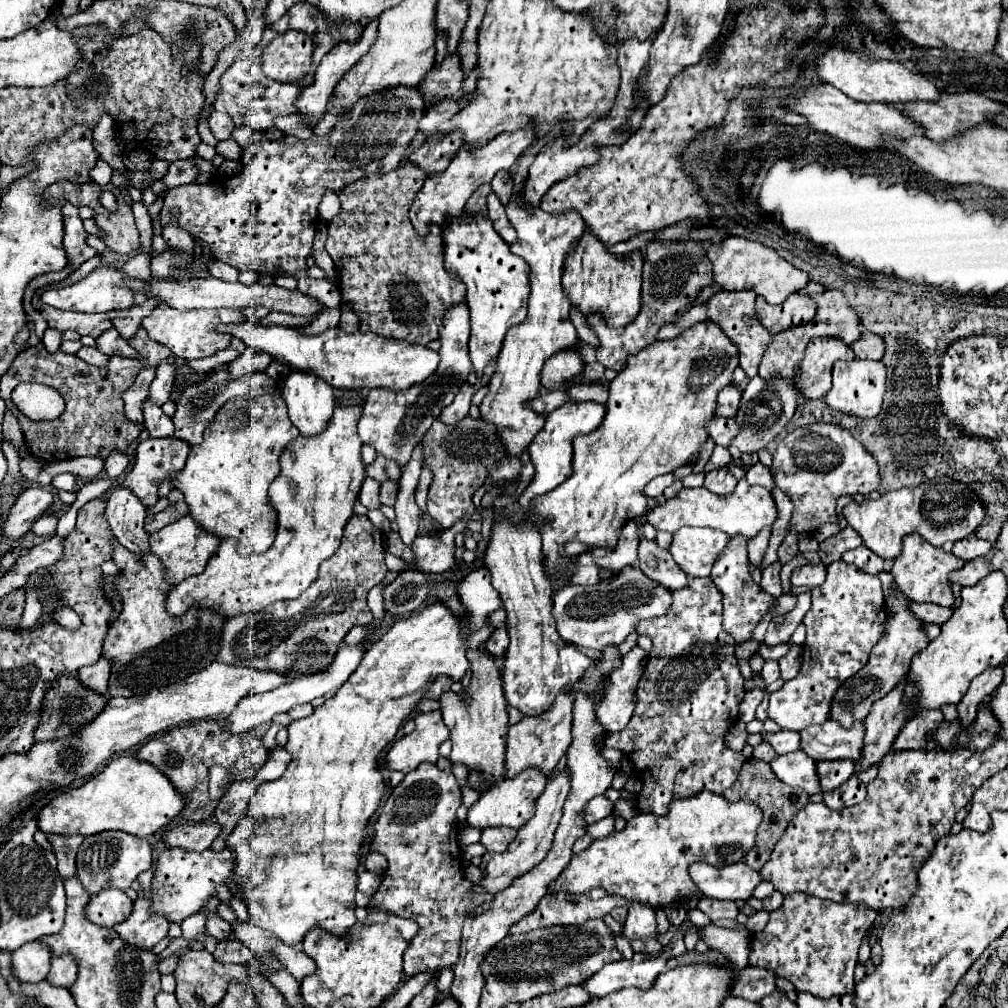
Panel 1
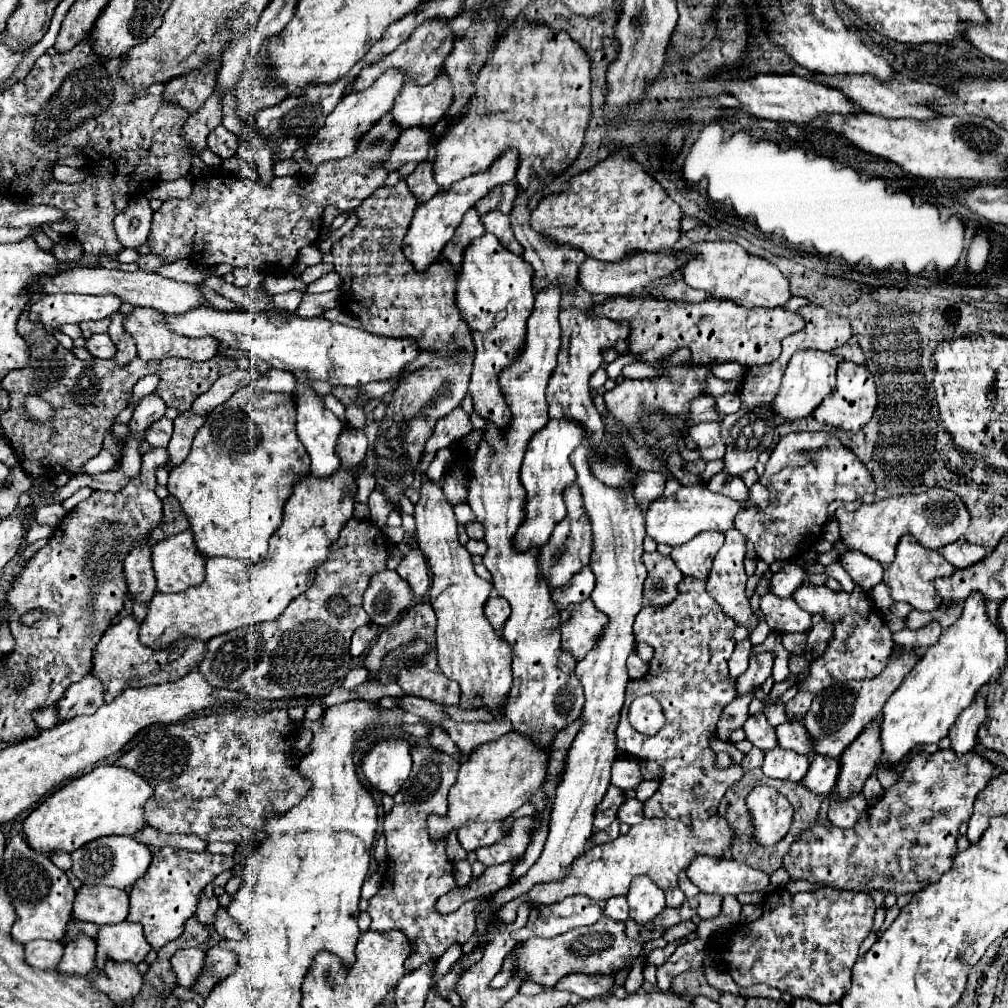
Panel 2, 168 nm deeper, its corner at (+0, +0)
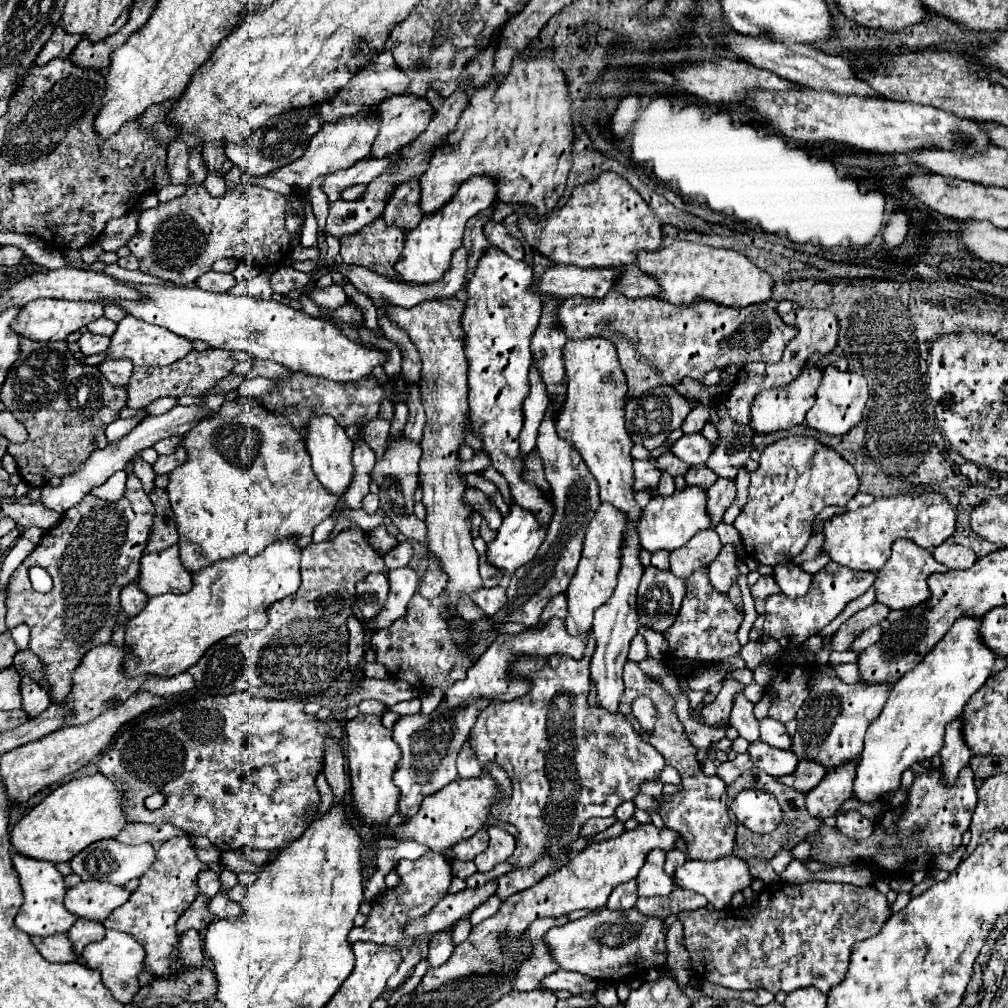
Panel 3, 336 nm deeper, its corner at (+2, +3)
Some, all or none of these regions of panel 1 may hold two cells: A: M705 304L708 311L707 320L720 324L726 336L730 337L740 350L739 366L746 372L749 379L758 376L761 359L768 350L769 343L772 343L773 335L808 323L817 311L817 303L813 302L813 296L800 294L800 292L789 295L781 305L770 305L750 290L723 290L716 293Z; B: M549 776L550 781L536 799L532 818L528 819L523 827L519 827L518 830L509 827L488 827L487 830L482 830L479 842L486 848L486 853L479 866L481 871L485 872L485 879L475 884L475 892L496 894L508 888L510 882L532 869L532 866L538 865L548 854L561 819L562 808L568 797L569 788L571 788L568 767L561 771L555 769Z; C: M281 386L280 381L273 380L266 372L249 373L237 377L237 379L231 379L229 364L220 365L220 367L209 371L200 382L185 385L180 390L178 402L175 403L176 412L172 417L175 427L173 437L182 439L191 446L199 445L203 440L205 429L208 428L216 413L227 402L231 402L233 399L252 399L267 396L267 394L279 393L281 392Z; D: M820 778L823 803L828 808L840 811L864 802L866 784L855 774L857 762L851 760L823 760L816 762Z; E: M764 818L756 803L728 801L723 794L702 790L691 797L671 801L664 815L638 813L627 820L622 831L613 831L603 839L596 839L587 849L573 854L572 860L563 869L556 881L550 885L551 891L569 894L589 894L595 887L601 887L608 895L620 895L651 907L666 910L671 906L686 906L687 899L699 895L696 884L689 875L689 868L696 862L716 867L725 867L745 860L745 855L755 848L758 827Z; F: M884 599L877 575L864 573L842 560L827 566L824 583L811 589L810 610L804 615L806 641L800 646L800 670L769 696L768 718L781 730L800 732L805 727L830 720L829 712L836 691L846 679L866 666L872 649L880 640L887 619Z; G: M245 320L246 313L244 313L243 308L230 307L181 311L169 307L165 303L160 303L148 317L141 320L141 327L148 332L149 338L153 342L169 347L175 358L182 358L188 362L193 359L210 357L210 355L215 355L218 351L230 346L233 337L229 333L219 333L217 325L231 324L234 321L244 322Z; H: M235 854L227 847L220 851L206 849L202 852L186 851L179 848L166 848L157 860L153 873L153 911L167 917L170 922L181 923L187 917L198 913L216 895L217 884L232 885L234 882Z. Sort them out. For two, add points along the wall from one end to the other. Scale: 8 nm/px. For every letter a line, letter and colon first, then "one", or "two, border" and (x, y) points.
A: two, border (757, 296), (754, 302), (755, 316), (773, 334)
B: two, border (517, 830), (505, 850), (501, 852), (488, 850), (486, 852)
C: one
D: two, border (854, 774), (834, 789), (824, 792)
E: one
F: one
G: one
H: one

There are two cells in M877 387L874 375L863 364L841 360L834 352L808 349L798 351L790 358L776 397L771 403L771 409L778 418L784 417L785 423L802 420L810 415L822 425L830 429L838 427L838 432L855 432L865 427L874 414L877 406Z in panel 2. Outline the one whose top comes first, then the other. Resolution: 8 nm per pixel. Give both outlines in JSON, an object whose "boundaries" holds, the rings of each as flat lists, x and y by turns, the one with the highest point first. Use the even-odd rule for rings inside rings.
{"boundaries":[[[808,349,798,351,790,358,771,409,778,418,784,417,785,423,802,420,810,415,823,399,832,393,837,381,837,366,841,358,834,352]],[[841,360,837,366,837,381,830,395,813,411,813,416,818,423,827,425,830,429,838,427,838,432,855,432,865,427,874,414,877,406,877,387,874,375,863,364,851,363]]]}

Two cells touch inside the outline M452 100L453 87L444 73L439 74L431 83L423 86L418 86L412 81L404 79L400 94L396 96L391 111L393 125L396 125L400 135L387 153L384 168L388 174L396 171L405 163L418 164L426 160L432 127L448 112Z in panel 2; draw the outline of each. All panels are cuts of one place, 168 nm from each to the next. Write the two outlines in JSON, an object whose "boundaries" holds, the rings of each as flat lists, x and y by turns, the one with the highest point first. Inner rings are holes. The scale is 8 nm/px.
{"boundaries":[[[444,73,423,86,404,79,400,94,392,106,393,125,399,132,411,127,421,127,432,132,432,127,448,112,452,100,453,87]],[[421,127,401,131,396,142,388,150,384,163,386,172,392,173,405,163,421,163,428,155,431,132]]]}

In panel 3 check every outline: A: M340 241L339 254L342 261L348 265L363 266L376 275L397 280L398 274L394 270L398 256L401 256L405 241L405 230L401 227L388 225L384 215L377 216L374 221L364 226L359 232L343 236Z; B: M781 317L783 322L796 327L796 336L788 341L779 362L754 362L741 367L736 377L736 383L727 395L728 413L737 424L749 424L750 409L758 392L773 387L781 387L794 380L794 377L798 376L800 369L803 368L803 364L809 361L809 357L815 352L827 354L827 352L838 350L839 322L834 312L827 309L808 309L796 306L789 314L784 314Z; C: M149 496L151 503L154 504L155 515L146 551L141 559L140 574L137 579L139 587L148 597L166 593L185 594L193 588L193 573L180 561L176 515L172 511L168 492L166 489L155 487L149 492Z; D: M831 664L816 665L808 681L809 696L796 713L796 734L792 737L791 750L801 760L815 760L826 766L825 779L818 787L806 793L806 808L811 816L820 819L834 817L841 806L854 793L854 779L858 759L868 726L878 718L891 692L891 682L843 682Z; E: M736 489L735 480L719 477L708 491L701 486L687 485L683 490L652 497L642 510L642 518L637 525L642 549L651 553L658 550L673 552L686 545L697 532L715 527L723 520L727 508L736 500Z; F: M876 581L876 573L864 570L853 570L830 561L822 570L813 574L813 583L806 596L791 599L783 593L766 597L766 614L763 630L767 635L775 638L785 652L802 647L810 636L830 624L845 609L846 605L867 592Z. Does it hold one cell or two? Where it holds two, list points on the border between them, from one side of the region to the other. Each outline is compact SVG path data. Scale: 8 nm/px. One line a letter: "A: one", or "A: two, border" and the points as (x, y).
A: one
B: one
C: two, border (177, 543), (160, 548), (157, 551), (147, 551), (145, 553)
D: two, border (857, 760), (851, 759), (827, 769)
E: two, border (707, 491), (706, 504), (708, 513), (712, 518), (712, 525)
F: one

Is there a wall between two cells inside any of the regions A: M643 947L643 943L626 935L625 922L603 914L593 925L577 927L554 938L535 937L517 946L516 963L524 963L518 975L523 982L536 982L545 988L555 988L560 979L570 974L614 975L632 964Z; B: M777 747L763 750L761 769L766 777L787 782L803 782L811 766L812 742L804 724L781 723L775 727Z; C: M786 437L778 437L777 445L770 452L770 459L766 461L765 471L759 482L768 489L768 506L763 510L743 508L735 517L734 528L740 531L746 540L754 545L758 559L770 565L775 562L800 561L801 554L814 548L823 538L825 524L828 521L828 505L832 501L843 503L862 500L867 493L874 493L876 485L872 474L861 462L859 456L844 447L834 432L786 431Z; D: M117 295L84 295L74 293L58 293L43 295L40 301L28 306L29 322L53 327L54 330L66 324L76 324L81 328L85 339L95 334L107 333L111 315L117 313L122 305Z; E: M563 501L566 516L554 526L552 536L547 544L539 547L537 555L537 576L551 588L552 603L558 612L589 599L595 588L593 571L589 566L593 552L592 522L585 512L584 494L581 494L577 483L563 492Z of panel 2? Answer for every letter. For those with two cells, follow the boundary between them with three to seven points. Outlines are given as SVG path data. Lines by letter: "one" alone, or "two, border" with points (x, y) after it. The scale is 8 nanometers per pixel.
A: one
B: two, border (777, 746), (794, 751), (810, 756)
C: one
D: two, border (109, 318), (84, 320), (78, 324)
E: two, border (588, 566), (585, 565), (563, 585), (551, 590)

